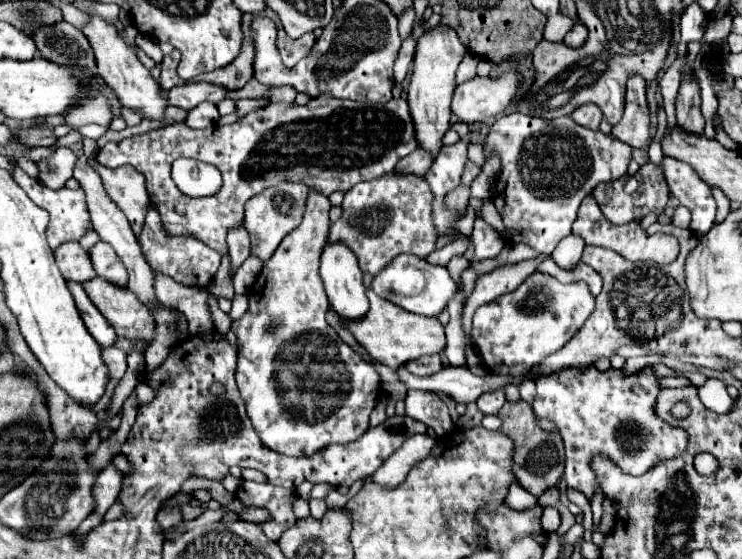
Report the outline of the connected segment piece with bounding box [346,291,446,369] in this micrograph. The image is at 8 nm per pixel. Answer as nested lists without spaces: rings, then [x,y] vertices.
[[[368,291],[370,299],[370,311],[360,321],[348,321],[348,329],[356,337],[356,341],[382,365],[388,365],[392,369],[398,369],[400,365],[406,365],[408,361],[420,359],[424,355],[436,355],[444,351],[446,337],[444,327],[436,317],[420,317],[416,313],[408,313],[390,301],[384,301],[382,297],[376,297],[376,293]]]

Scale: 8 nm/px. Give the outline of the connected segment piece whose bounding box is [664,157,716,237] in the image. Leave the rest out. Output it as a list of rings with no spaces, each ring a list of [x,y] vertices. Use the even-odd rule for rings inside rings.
[[[664,157],[664,173],[670,193],[692,213],[692,233],[702,237],[714,225],[716,215],[716,201],[710,187],[698,177],[698,173],[690,165],[672,157]]]

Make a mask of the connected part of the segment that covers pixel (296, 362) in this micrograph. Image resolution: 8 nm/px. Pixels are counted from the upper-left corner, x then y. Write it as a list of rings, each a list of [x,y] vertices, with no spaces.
[[[310,191],[302,223],[284,237],[280,249],[264,263],[256,283],[248,291],[248,311],[242,319],[232,321],[232,331],[240,341],[236,383],[258,437],[272,451],[312,455],[326,445],[356,441],[356,437],[368,429],[368,417],[380,397],[380,377],[376,369],[346,345],[324,317],[328,297],[318,275],[318,265],[328,239],[330,207],[328,197]]]

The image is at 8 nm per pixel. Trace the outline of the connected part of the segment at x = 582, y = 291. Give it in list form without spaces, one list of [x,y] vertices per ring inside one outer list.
[[[532,273],[516,291],[476,309],[472,341],[490,373],[522,377],[544,357],[562,349],[582,329],[592,309],[594,297],[586,283],[564,285],[550,275]]]

